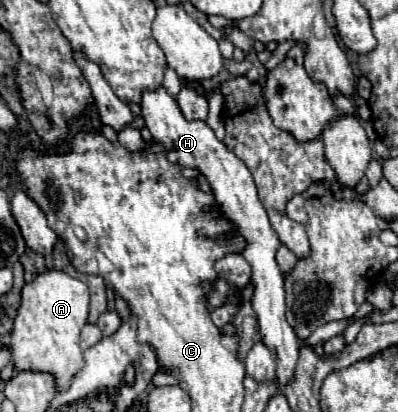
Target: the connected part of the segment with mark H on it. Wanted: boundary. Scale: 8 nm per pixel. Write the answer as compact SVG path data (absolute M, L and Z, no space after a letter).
M157 88L153 92L145 90L143 100L141 100L141 110L145 124L153 136L153 142L157 142L161 148L165 148L169 162L181 166L181 168L195 168L199 174L203 174L213 190L215 202L221 208L223 216L229 218L235 226L237 232L245 238L245 248L243 248L243 258L251 264L251 282L253 282L253 298L251 306L257 312L259 320L259 334L261 342L273 350L273 358L277 364L277 382L285 386L293 372L295 364L299 358L299 338L295 336L293 328L289 326L285 318L285 290L283 290L283 274L277 266L275 254L277 248L281 246L275 230L269 224L269 216L263 208L263 204L257 198L257 188L251 178L251 172L247 166L215 136L215 132L207 126L207 122L193 120L187 122L177 106L177 102L165 92L165 88Z

